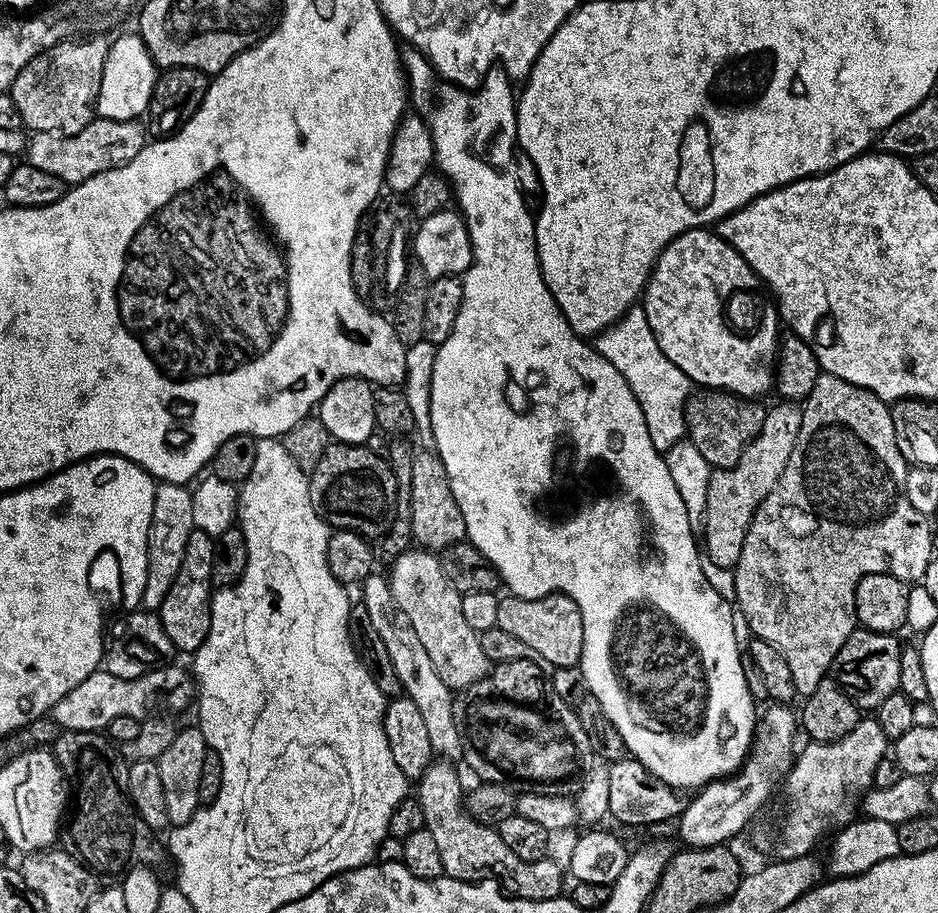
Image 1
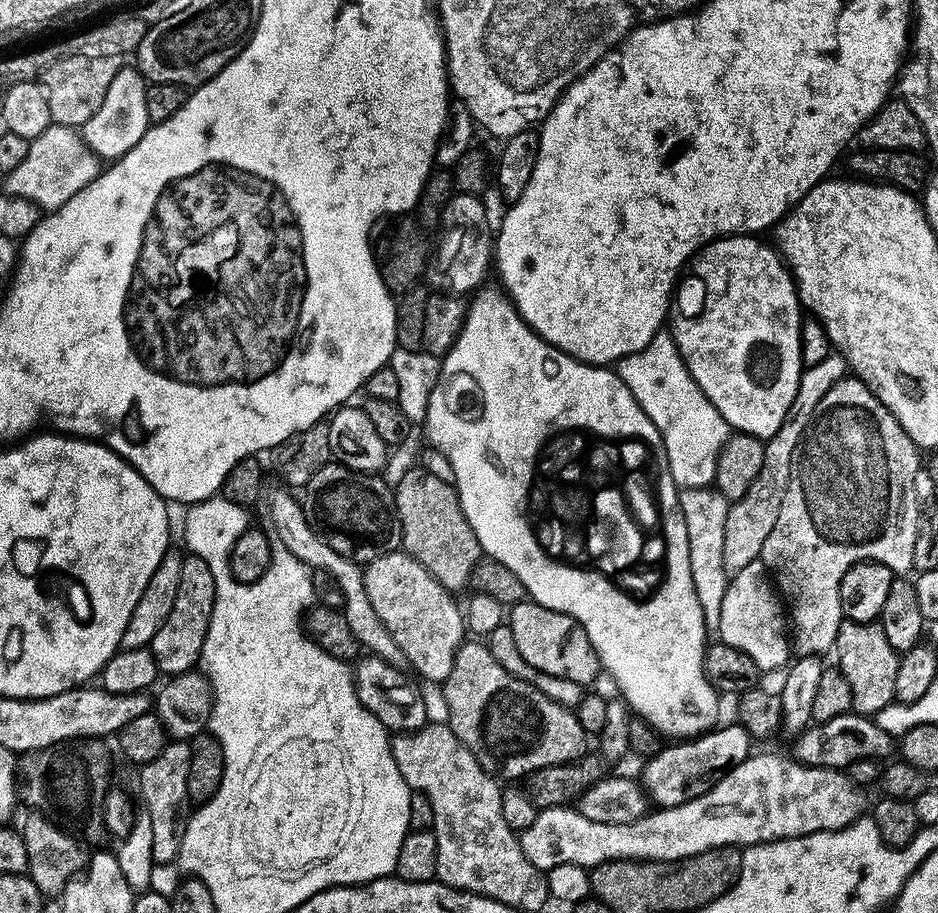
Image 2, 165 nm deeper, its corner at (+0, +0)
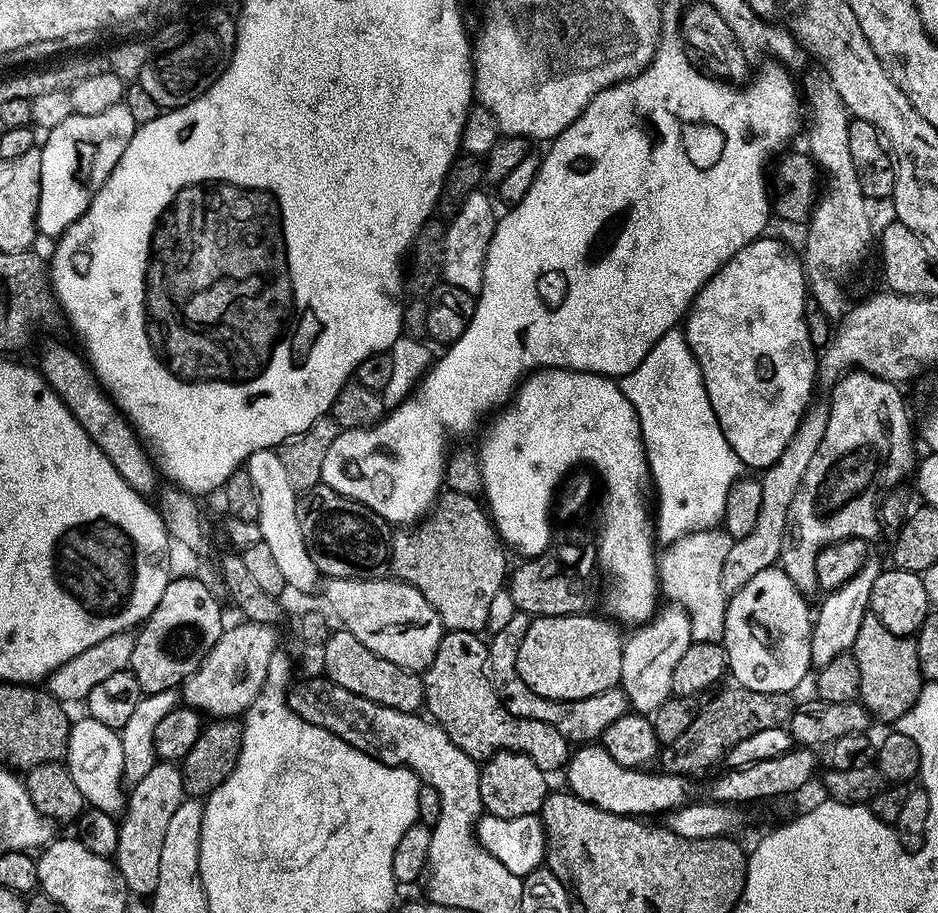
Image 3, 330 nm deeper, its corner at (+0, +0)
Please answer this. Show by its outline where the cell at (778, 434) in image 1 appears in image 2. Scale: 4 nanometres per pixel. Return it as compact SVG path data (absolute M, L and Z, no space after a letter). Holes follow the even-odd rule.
M829 354L822 362L810 364L800 373L798 394L794 394L794 402L788 411L788 417L782 422L778 434L764 446L764 461L758 478L754 478L754 486L740 500L731 501L731 508L726 514L725 537L723 539L722 566L729 577L738 574L750 562L759 560L762 546L766 546L766 538L770 538L770 530L774 530L774 522L778 522L778 510L782 510L782 498L786 498L786 486L790 486L790 466L800 442L804 438L812 417L816 415L816 407L826 398L826 392L838 381L849 375L850 369L844 357Z

